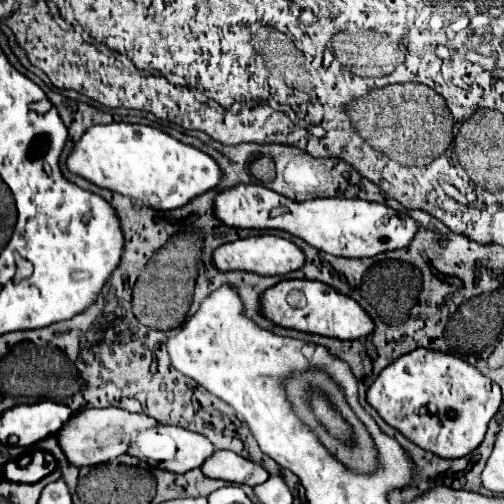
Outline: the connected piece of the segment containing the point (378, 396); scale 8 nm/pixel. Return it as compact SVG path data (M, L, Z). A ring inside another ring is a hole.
M419 348L391 362L377 376L377 380L367 390L367 402L379 412L379 416L387 424L403 432L411 442L415 442L423 450L433 452L441 458L461 458L473 452L483 442L489 420L497 414L503 402L503 394L501 394L501 388L489 376L485 376L479 368L471 366L469 362L455 358L451 354Z

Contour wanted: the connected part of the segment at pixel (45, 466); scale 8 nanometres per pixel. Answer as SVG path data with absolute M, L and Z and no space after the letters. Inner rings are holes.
M31 450L17 458L17 460L11 460L3 466L3 476L11 482L39 482L41 478L45 478L47 474L51 474L53 470L57 468L55 464L55 458L49 454L49 452L43 452L43 450L35 450L31 454Z

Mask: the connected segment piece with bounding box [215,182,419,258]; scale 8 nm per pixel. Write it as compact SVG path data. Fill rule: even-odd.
M257 182L241 184L221 192L215 198L215 214L233 228L279 228L295 234L311 246L345 258L371 258L383 252L407 248L419 232L419 222L411 216L401 216L387 204L369 200L345 198L315 198L293 202ZM355 252L355 254L349 254Z

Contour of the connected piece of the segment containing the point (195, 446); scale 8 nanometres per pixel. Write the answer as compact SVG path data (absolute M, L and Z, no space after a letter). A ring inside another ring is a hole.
M157 426L157 428L143 430L137 434L137 438L129 448L129 454L145 460L147 464L169 472L177 472L177 474L185 474L193 468L199 468L213 452L215 452L215 446L211 444L211 440L207 440L203 434L185 430L181 426Z

